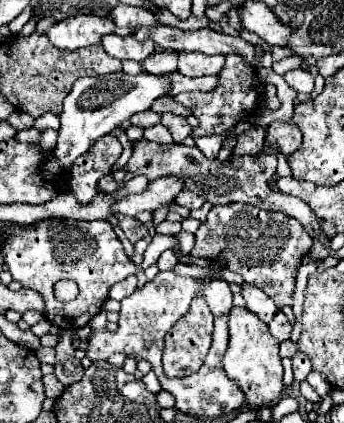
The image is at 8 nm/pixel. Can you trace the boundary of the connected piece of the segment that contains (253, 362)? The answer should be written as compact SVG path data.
M247 307L231 309L228 327L229 343L222 361L227 377L237 383L251 407L261 407L279 399L283 391L283 365L279 357L279 341L271 337L267 325Z

